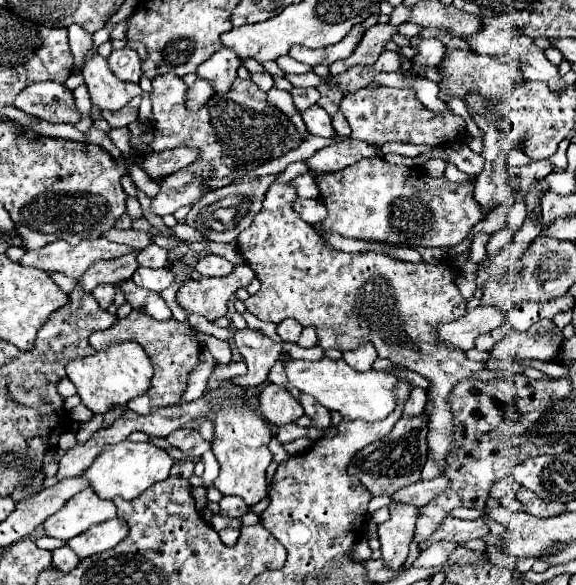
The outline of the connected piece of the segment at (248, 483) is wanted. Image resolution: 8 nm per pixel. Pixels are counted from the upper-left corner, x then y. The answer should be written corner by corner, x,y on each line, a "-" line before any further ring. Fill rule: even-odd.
227,396
221,398
219,410
215,412
213,422
215,438
213,438
213,454
217,462
221,464
221,472
215,478
213,486
221,494
237,494
241,496
249,506
257,504
267,496
267,482
265,482
265,470
273,460
273,454
269,452
271,442
271,430
269,424
257,414
243,396

